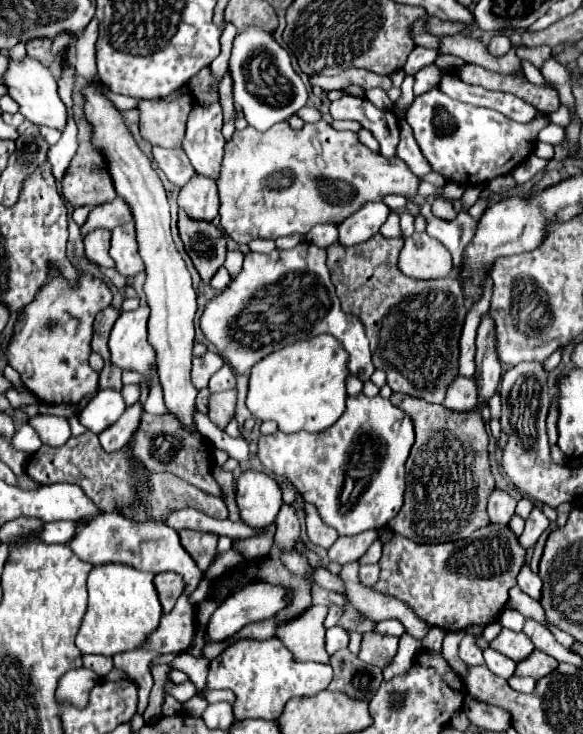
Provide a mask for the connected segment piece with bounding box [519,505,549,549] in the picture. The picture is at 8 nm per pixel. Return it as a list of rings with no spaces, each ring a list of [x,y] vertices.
[[[535,505],[535,507],[533,507],[533,511],[529,513],[529,517],[525,519],[525,529],[523,529],[521,537],[519,537],[521,545],[523,545],[525,549],[533,547],[533,545],[537,543],[539,535],[541,535],[547,527],[549,527],[549,519],[543,515],[541,507],[539,507],[539,505]]]

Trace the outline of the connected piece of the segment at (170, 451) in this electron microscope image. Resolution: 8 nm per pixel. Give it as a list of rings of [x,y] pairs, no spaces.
[[[145,413],[135,433],[133,443],[133,457],[141,459],[145,467],[153,473],[173,473],[187,481],[189,485],[221,497],[221,489],[211,475],[213,461],[211,461],[211,445],[199,433],[187,433],[173,415],[149,415]]]

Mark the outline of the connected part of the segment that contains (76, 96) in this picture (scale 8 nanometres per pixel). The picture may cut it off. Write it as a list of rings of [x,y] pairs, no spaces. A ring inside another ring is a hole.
[[[81,79],[75,81],[75,87],[73,87],[73,119],[77,123],[77,143],[79,143],[79,149],[69,165],[69,169],[65,171],[65,177],[61,181],[61,187],[63,187],[63,197],[73,205],[73,207],[81,207],[81,205],[89,205],[89,207],[95,207],[95,205],[103,205],[103,203],[109,203],[117,197],[117,193],[113,191],[113,183],[111,183],[111,177],[105,169],[105,159],[101,157],[101,153],[95,151],[95,147],[91,145],[91,125],[87,123],[85,115],[83,115],[83,97],[79,93],[79,87],[81,87]]]

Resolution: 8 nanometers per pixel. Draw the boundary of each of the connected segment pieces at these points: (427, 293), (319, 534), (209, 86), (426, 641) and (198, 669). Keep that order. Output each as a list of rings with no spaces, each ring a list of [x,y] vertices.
[[[381,233],[353,247],[333,243],[327,249],[327,267],[341,299],[341,309],[345,313],[357,315],[363,321],[367,339],[371,343],[373,363],[377,369],[387,373],[387,385],[397,393],[419,397],[429,403],[443,403],[453,377],[459,375],[459,337],[469,307],[465,305],[465,293],[461,283],[451,275],[431,281],[405,277],[397,267],[401,247],[403,239],[387,239]]]
[[[307,503],[307,505],[305,505],[305,511],[307,511],[305,523],[307,523],[307,537],[309,537],[309,541],[311,541],[313,545],[323,547],[323,549],[327,549],[329,545],[333,545],[335,539],[339,537],[337,531],[333,531],[333,527],[329,527],[329,525],[325,525],[325,523],[321,521],[321,517],[317,515],[317,509],[315,509],[313,505]]]
[[[209,67],[201,69],[189,83],[193,87],[193,95],[199,97],[199,105],[211,105],[219,99],[219,95],[213,91],[213,79]]]
[[[431,627],[429,633],[421,639],[421,643],[423,643],[423,647],[429,649],[429,651],[441,651],[441,641],[443,641],[443,637],[445,637],[445,631],[443,631],[443,629]]]
[[[179,653],[169,665],[171,665],[173,669],[179,669],[179,671],[187,673],[187,677],[197,685],[199,691],[205,687],[209,661],[205,661],[203,657],[193,657],[191,653]]]

